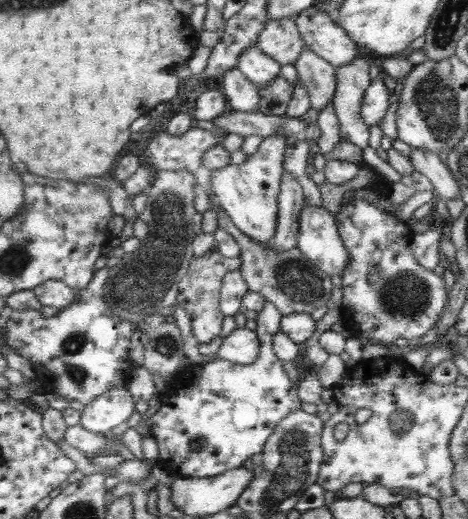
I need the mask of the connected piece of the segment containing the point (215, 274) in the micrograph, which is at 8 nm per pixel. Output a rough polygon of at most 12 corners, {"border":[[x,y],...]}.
{"border":[[217,249],[194,258],[178,305],[192,315],[196,337],[220,337],[223,278],[240,256]]}

